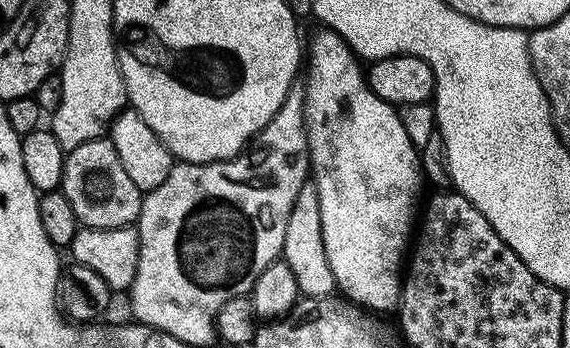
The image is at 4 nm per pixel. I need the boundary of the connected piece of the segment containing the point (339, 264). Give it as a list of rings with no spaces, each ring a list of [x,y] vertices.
[[[322,28],[319,31],[308,42],[310,71],[306,78],[304,74],[306,149],[310,151],[312,181],[319,190],[320,224],[328,268],[332,268],[335,287],[355,306],[361,306],[370,312],[394,312],[402,297],[404,278],[400,271],[404,266],[404,255],[416,222],[414,205],[418,202],[418,185],[424,182],[420,150],[405,131],[396,106],[385,102],[372,90],[367,82],[363,63],[348,43],[334,30]]]

